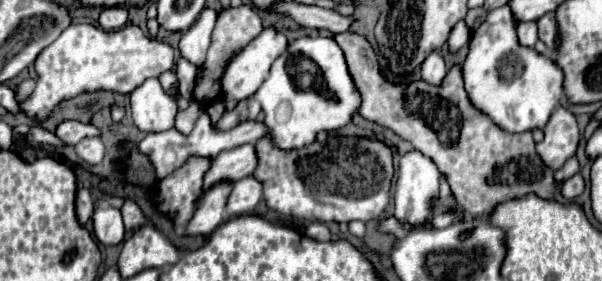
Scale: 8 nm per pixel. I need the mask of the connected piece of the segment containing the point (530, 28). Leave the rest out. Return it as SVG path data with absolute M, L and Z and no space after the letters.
M538 20L520 22L518 24L518 38L524 46L534 46L538 42Z

